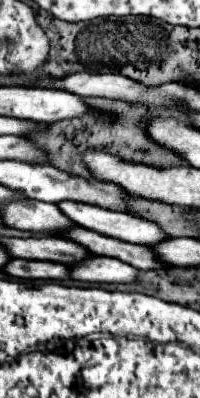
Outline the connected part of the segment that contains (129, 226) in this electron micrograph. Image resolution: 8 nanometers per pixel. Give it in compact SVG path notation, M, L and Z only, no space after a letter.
M71 200L61 202L59 208L75 224L87 230L95 230L103 236L123 240L123 242L155 246L155 244L161 244L163 240L169 240L167 232L163 232L159 224L151 220L143 220L133 214L113 212L113 210L105 210L105 208L97 208L97 206L89 206L81 202L71 202Z

